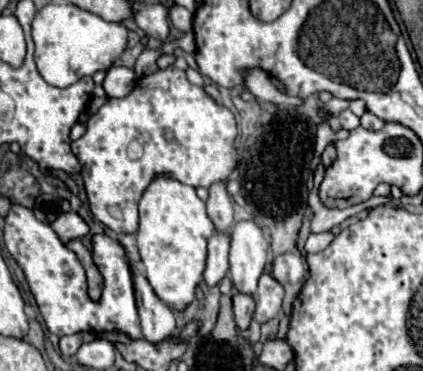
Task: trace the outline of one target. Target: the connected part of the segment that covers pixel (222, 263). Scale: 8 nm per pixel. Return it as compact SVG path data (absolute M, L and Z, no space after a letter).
M218 232L208 242L208 258L206 258L206 270L204 270L204 284L206 286L218 286L220 280L226 276L228 270L228 234L220 236Z

